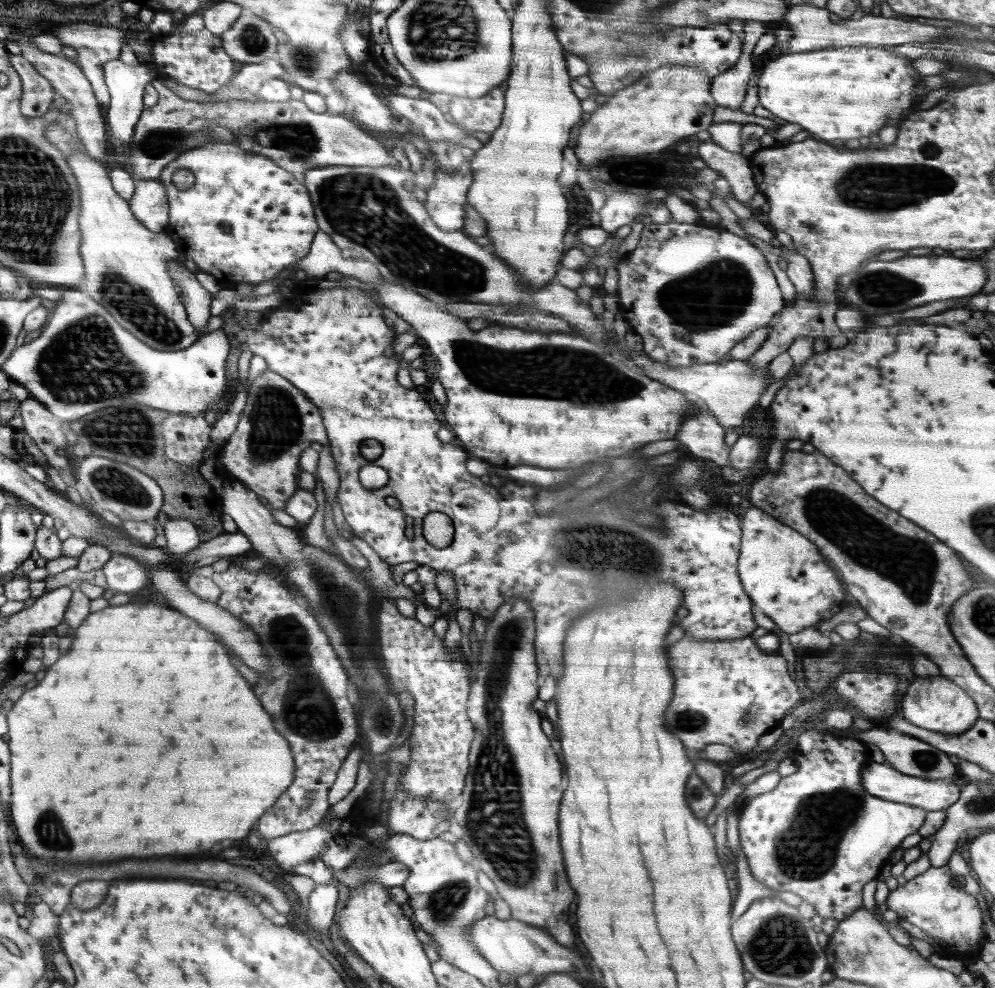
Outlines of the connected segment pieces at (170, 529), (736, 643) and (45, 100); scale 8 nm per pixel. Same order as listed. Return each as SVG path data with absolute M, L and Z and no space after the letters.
M176 518L165 526L168 540L167 550L172 555L188 555L195 551L202 542L198 526L188 518Z
M684 636L678 643L669 646L672 652L672 672L676 672L676 700L668 708L666 720L668 728L684 740L689 752L704 749L710 744L724 744L736 755L746 755L774 724L786 716L786 710L792 708L798 700L798 688L790 678L784 656L777 651L762 652L750 636L744 639L712 642L710 640L693 640Z
M12 52L12 64L23 76L24 96L23 113L28 117L41 117L52 108L52 102L58 94L54 83L39 73L34 65L23 54Z

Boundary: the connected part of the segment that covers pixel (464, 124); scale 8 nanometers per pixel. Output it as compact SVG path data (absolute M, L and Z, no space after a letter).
M500 87L488 92L484 97L458 97L450 104L450 116L467 135L480 131L494 133L502 122L505 107L505 94Z

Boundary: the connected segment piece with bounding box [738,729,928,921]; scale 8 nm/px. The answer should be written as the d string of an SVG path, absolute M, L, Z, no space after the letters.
M808 729L798 737L791 760L798 770L782 777L770 792L758 794L752 802L740 806L739 839L742 853L754 879L776 892L792 892L814 906L823 919L841 921L862 906L862 886L880 878L889 855L899 852L899 844L908 835L916 835L927 810L875 797L863 785L863 769L870 760L868 745L853 737L842 737Z

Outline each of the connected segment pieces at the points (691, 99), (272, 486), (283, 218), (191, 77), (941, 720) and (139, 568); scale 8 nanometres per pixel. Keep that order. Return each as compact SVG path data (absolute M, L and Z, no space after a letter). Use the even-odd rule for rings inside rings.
M664 64L650 71L616 96L607 96L606 104L598 106L590 120L580 125L574 135L574 153L583 167L592 168L600 160L608 164L613 156L658 152L680 138L707 130L717 106L710 94L711 79L703 68L692 65Z
M266 369L264 373L256 377L248 386L246 403L242 409L242 416L236 424L232 438L224 445L223 450L217 457L219 472L242 481L252 491L264 496L271 504L272 509L282 509L287 506L288 499L292 498L299 488L299 475L301 474L300 462L303 451L306 451L312 442L328 442L327 428L324 426L323 416L320 416L314 401L306 394L300 394L287 377L280 373Z
M213 143L186 152L179 160L166 168L161 179L168 187L171 209L171 220L169 227L166 229L167 234L176 240L176 243L180 246L182 256L187 258L196 270L213 275L224 288L232 289L240 283L253 283L256 286L260 283L267 283L268 280L276 279L283 272L290 272L290 266L308 254L315 234L319 231L318 218L315 216L314 206L306 185L292 173L287 172L286 169L279 168L274 161L269 160L266 156L260 156L258 153L248 153L246 150L240 149L238 145ZM182 169L193 172L196 177L196 182L190 189L180 190L174 184L174 174Z
M181 24L176 26L172 34L156 37L153 45L153 59L162 66L160 77L174 80L192 88L202 89L214 94L222 86L232 82L236 70L236 62L225 48L223 35L217 35L208 28L190 34L181 33Z
M918 677L902 698L901 712L902 716L906 716L907 720L916 724L918 728L957 735L970 731L978 722L979 714L976 708L978 706L975 699L948 678Z
M115 554L103 568L107 584L118 598L142 590L150 582L146 571L148 570L140 560L126 554Z

